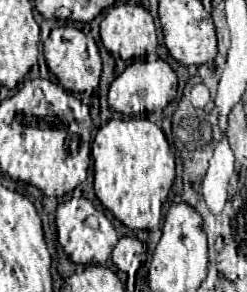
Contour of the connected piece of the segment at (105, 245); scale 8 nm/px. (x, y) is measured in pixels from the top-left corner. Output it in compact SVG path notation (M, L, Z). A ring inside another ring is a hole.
M71 198L57 206L57 240L63 246L65 254L75 264L105 264L111 258L111 250L117 244L119 236L113 222L105 216L105 212L97 210L87 198Z

